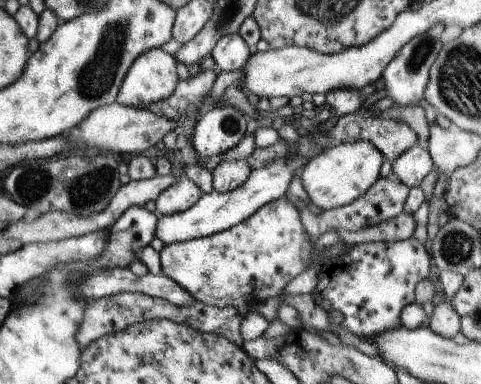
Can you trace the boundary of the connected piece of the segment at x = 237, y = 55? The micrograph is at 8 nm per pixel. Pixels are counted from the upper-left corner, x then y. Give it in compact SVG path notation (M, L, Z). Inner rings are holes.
M239 32L226 33L211 51L218 70L238 71L248 59L248 44Z

